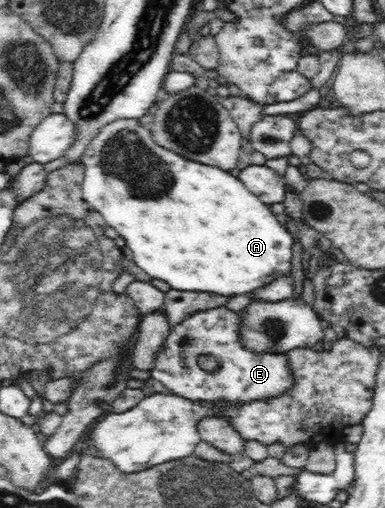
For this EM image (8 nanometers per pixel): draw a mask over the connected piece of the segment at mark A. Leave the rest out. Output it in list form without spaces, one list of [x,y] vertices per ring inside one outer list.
[[[121,118],[103,126],[101,130],[88,142],[85,153],[79,158],[79,163],[84,168],[84,179],[82,183],[82,198],[98,210],[109,226],[113,226],[120,234],[123,242],[131,249],[131,265],[141,268],[149,274],[150,278],[159,278],[168,283],[169,288],[181,292],[204,292],[215,296],[248,296],[255,294],[257,290],[263,290],[265,286],[273,284],[279,278],[290,278],[293,268],[293,237],[287,229],[279,223],[270,205],[264,203],[255,193],[251,193],[236,176],[229,171],[221,170],[217,166],[207,166],[199,162],[187,160],[178,154],[154,142],[150,137],[150,130],[141,128],[135,119]]]

